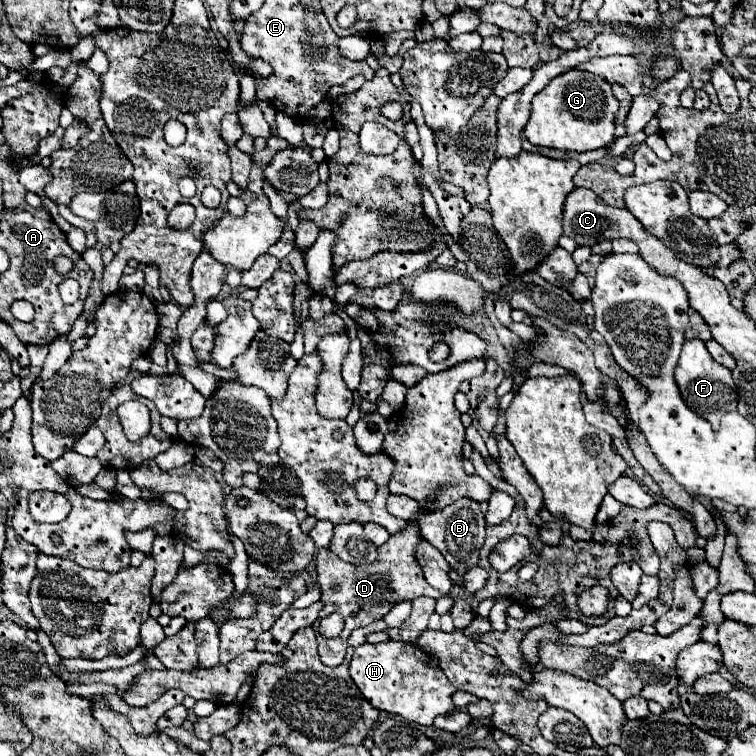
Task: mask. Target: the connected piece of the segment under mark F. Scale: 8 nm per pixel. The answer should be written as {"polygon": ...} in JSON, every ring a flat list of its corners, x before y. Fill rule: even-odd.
{"polygon":[[687,340,683,344,683,352,681,352,679,364,675,368,675,380,677,380,677,386,679,386,681,396,687,402,687,406,695,414,699,414,707,422,711,422,711,426,715,430,719,430,721,418,727,412,733,412,737,408,737,388,731,378,731,372,711,358,711,354,705,348,705,342,701,342,701,340]]}

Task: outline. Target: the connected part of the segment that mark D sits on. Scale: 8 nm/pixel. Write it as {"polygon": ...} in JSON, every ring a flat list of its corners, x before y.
{"polygon":[[437,488,435,494,431,494,431,500,427,500,425,506,419,508,419,512,415,512,415,518,411,518,407,522,407,526,403,530,399,530,397,534,393,534,383,546,379,546,379,556,373,564,367,566,353,566,343,562,341,558,333,556,329,550,319,550,317,554,317,580,321,586,321,598,325,602,317,622,313,624,313,628,317,630,319,620,337,612,345,618,345,632,353,632,355,628,363,628,369,626,373,620,383,618,389,608,393,608,393,604,397,604,399,600,413,600,417,596,433,596,436,600,443,596,438,590,433,590,425,576,423,576,423,568,417,562,415,556,415,548,421,544,421,534,419,534,419,524,415,524,415,520,419,520,419,516,425,516,427,512,433,512,433,500,439,494,441,488]]}

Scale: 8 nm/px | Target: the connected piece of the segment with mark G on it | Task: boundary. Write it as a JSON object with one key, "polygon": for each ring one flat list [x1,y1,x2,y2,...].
{"polygon":[[569,70,563,76,555,76,531,102,531,118,525,126,525,136,531,144,587,152,607,148,615,138,615,118,619,102,613,96,611,84,603,76,595,76,583,70]]}

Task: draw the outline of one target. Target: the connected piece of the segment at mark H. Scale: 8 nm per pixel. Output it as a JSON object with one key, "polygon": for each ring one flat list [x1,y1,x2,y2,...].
{"polygon":[[393,640,381,644,361,644,355,648,351,658,351,678,373,708,399,714,407,722,431,726,435,716,447,714,455,708,451,702,455,686,451,686,445,672,433,664,417,644,403,644]]}

